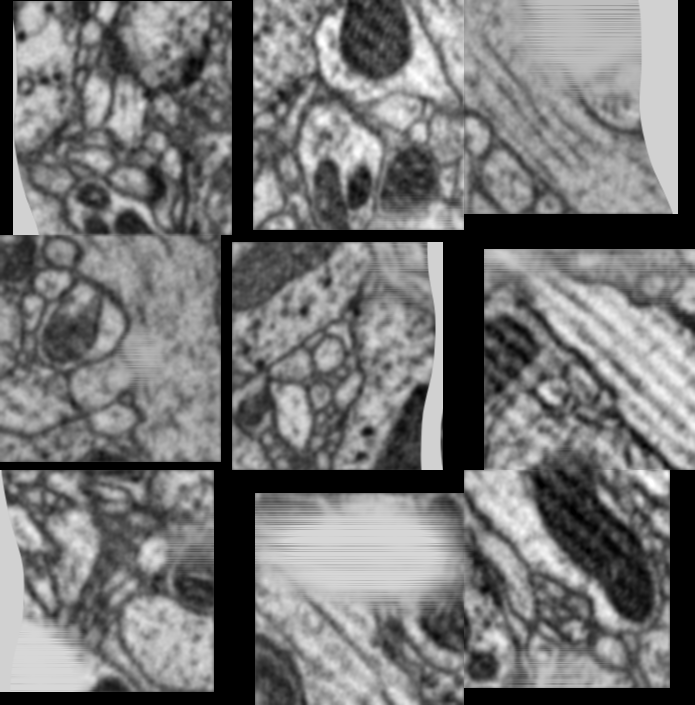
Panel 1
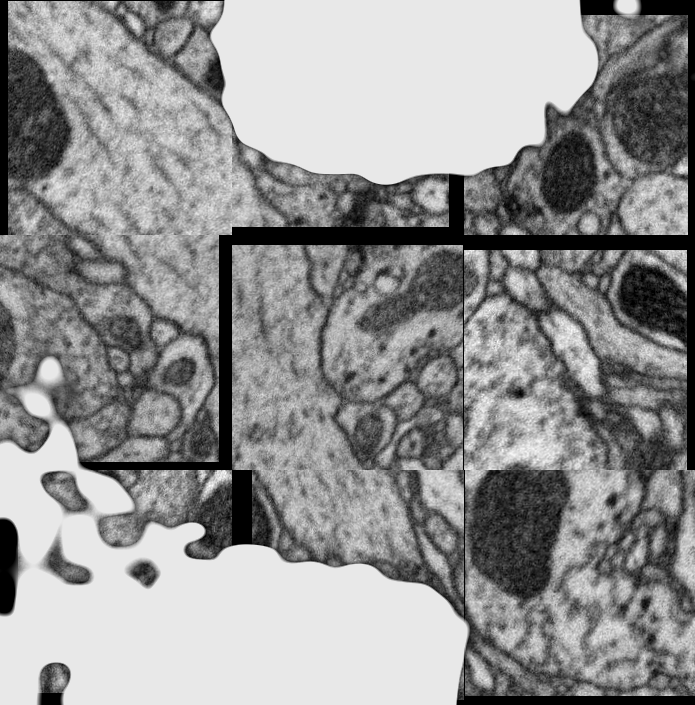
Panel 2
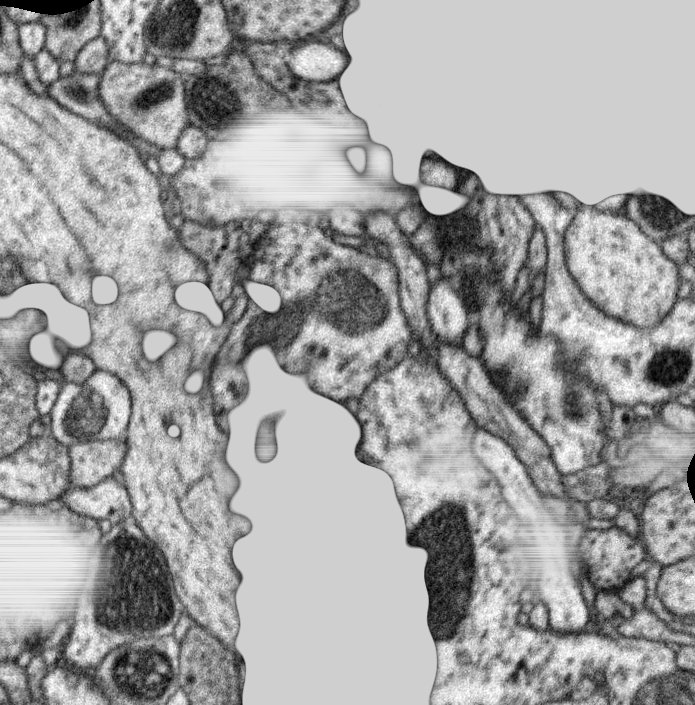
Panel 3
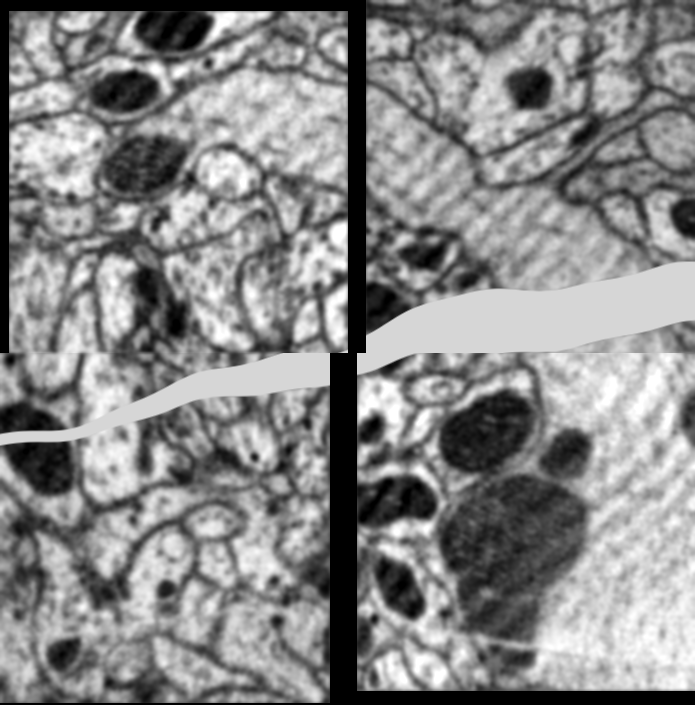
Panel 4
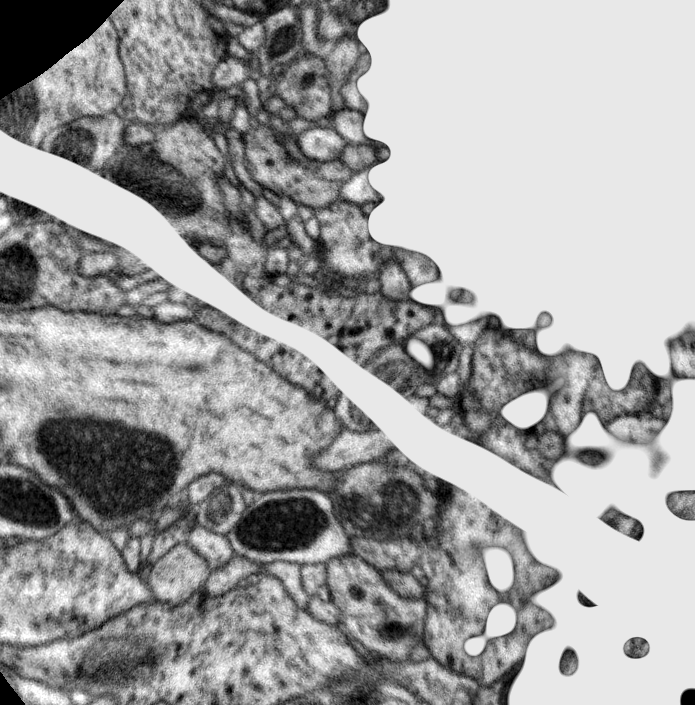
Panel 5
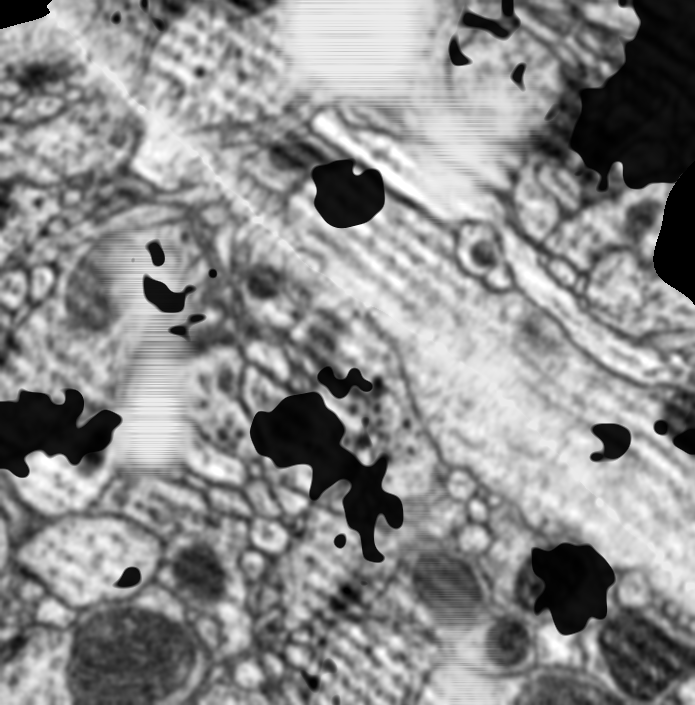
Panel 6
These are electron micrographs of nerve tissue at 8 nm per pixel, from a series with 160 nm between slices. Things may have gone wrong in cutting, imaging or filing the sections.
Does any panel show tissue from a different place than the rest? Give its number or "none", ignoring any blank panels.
4

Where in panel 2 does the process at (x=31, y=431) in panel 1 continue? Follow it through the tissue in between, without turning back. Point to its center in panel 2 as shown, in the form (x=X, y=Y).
(x=84, y=440)

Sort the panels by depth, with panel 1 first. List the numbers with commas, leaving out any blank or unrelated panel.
1, 3, 2, 6, 5

